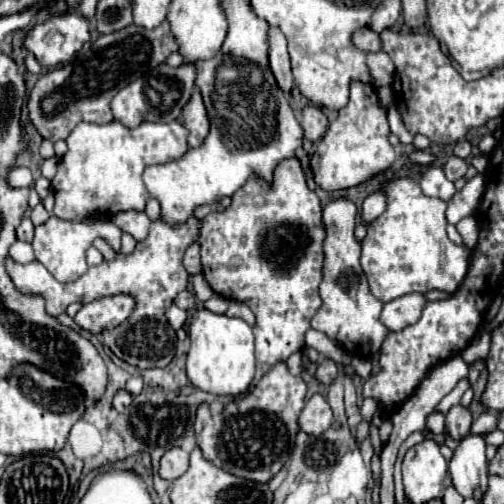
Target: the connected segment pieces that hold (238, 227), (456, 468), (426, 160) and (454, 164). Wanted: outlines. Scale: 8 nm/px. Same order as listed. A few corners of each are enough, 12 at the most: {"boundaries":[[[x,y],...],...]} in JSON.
{"boundaries":[[[296,157],[202,219],[202,275],[256,315],[256,359],[322,305],[322,205]],[[468,433],[448,463],[462,497],[482,499],[488,481],[484,437]],[[427,152],[410,153],[410,161],[422,167],[432,167],[436,157]],[[450,157],[442,167],[450,181],[464,177],[468,163],[460,157]]]}

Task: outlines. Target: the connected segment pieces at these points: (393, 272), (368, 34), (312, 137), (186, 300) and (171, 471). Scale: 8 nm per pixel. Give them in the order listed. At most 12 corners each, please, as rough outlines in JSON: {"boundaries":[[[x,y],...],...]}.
{"boundaries":[[[412,177],[382,181],[362,269],[382,303],[454,293],[470,249],[446,203]],[[368,27],[352,35],[354,43],[364,53],[380,51],[380,39]],[[314,107],[302,109],[304,139],[322,139],[328,119]],[[190,291],[176,297],[180,309],[194,309],[196,297]],[[172,447],[160,459],[160,477],[178,479],[188,469],[188,453]]]}

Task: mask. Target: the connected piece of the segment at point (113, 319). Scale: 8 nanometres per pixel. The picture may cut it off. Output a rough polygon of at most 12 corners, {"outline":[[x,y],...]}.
{"outline":[[110,295],[82,305],[74,321],[98,335],[132,315],[132,295]]}

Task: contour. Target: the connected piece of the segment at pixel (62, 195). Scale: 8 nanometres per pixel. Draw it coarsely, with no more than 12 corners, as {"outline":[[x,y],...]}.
{"outline":[[184,121],[80,123],[52,215],[144,211],[142,173],[188,151]]}

